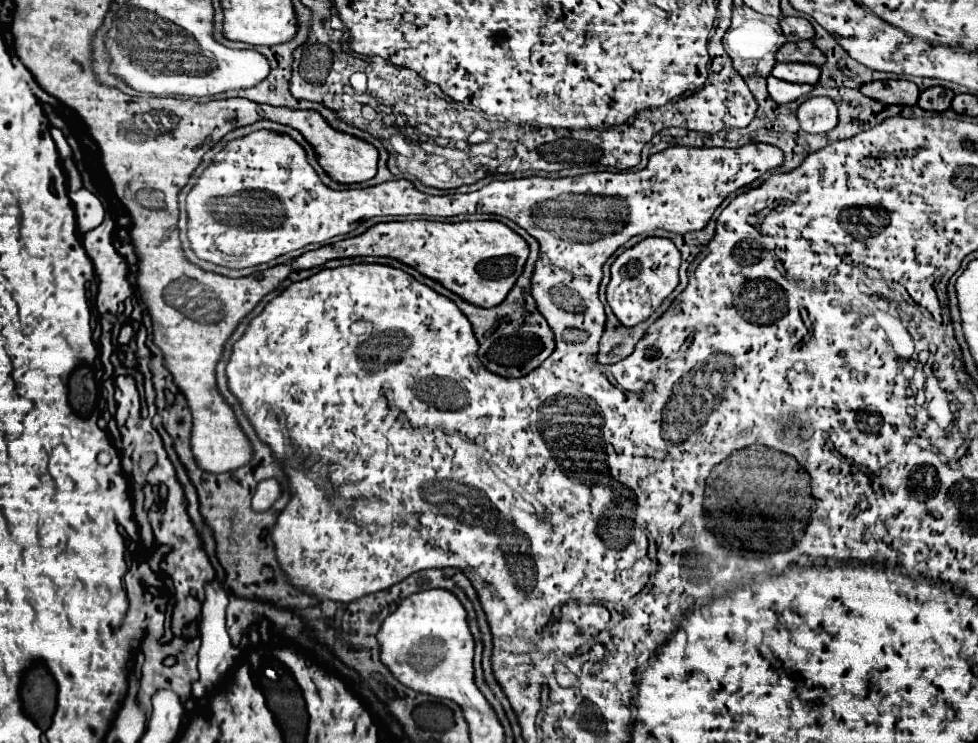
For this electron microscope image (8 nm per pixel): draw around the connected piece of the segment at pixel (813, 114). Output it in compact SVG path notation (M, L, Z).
M811 97L797 109L797 119L807 133L829 133L837 125L837 105L829 97Z

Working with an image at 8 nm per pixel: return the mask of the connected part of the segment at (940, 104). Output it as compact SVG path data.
M931 87L931 89L925 89L921 95L919 95L919 107L925 109L925 111L945 111L951 107L951 99L953 99L953 91L951 89L945 89L945 87Z

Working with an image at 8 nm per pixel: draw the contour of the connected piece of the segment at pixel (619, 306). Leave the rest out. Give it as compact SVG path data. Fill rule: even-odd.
M647 237L639 241L635 247L623 251L611 265L611 281L607 285L607 301L615 317L625 327L633 327L645 321L677 287L679 265L679 249L673 245L673 241L663 237Z

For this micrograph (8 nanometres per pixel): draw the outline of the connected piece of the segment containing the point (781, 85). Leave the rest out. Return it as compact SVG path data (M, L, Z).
M773 75L767 77L767 89L769 95L775 103L791 103L795 99L799 99L801 95L807 95L813 87L811 85L799 85L799 83L789 83L789 81L781 81Z

